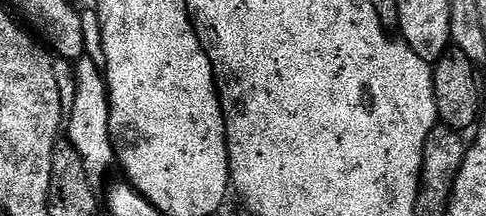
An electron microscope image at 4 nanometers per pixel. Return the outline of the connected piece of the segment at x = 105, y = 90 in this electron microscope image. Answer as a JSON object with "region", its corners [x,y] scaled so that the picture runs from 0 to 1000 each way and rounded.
{"region":[[[169,264],[156,278],[154,324],[158,338],[158,426],[154,431],[154,486],[138,523],[138,625],[142,606],[140,676],[152,681],[171,727],[171,764],[179,782],[185,829],[206,838],[224,792],[224,769],[235,769],[237,704],[233,690],[233,639],[228,634],[228,542],[224,537],[224,407],[206,306],[195,282]]]}

